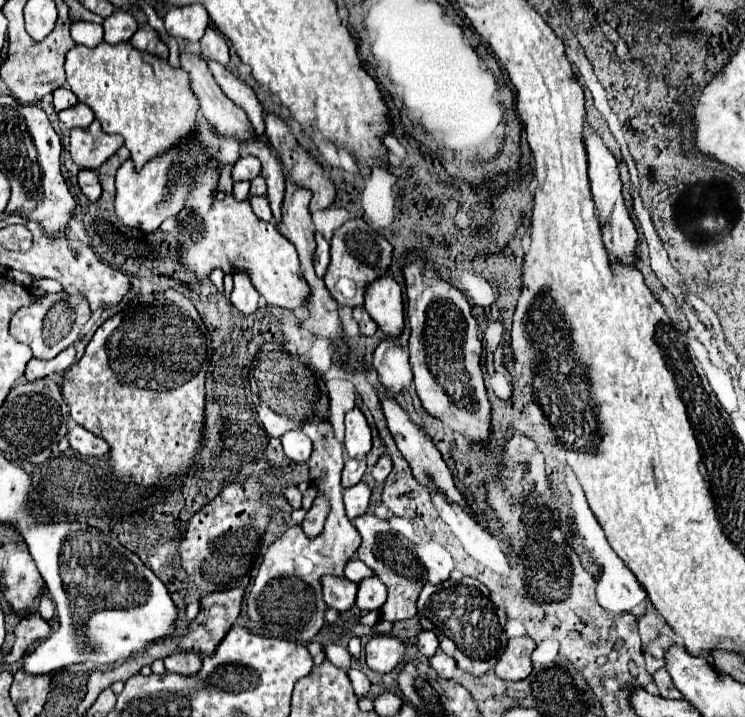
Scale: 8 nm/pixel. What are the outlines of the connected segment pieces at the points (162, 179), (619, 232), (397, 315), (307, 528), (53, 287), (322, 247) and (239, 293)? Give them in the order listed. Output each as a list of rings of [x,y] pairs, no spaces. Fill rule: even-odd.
[[[203,117],[197,119],[197,125],[193,129],[193,135],[189,135],[189,139],[181,141],[177,147],[169,147],[165,153],[153,157],[151,161],[147,161],[139,171],[133,167],[133,161],[127,159],[119,171],[117,171],[117,195],[115,195],[115,213],[117,217],[129,225],[129,227],[137,227],[145,233],[153,233],[159,229],[159,225],[171,217],[177,215],[183,209],[183,203],[189,199],[189,191],[193,191],[195,185],[195,177],[205,173],[209,169],[209,161],[219,153],[219,135],[217,131],[211,127],[211,123],[205,123]]]
[[[587,127],[585,129],[587,135],[583,139],[585,143],[585,151],[587,151],[587,159],[589,159],[589,181],[591,181],[591,193],[593,193],[593,201],[595,207],[599,211],[599,219],[601,219],[601,229],[603,229],[603,243],[609,251],[609,255],[613,255],[615,259],[621,259],[623,263],[627,261],[635,261],[635,247],[637,247],[637,229],[629,217],[629,211],[623,203],[623,195],[621,195],[621,179],[619,179],[619,169],[617,169],[617,161],[613,157],[613,153],[607,149],[607,145],[603,143],[601,135]]]
[[[389,273],[365,289],[365,309],[385,335],[397,337],[401,333],[405,323],[403,291]]]
[[[317,493],[315,501],[313,501],[313,507],[309,509],[305,521],[303,521],[303,531],[309,535],[309,537],[317,537],[321,531],[323,531],[323,525],[325,525],[325,519],[329,515],[329,499],[325,499],[323,495]]]
[[[33,277],[33,286],[50,293],[58,293],[63,290],[61,284],[52,279],[36,279]]]
[[[315,233],[315,241],[317,241],[317,247],[315,247],[315,255],[313,255],[313,267],[315,267],[317,277],[323,277],[325,269],[329,265],[329,243],[323,239],[321,233]]]
[[[235,271],[233,273],[233,281],[235,281],[235,287],[233,287],[233,293],[231,293],[231,303],[243,313],[243,315],[249,315],[257,309],[257,301],[259,301],[259,293],[257,289],[253,287],[249,275],[245,275],[245,271]]]

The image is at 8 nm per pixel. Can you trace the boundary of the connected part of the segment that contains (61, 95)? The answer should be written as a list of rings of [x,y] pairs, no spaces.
[[[67,85],[59,87],[57,91],[53,91],[53,105],[55,105],[55,111],[63,111],[67,107],[73,107],[77,103],[77,97],[73,95],[73,91],[67,89]]]

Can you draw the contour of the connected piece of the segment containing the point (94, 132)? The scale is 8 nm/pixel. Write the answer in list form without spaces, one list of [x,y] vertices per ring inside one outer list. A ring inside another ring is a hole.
[[[93,121],[87,129],[71,129],[71,159],[81,169],[101,167],[119,147],[123,145],[121,135],[109,135],[101,131],[101,125]]]

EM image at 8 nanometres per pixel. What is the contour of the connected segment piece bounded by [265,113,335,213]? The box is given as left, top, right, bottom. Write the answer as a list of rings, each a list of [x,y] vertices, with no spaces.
[[[267,113],[267,115],[265,115],[265,137],[267,137],[269,143],[275,147],[275,151],[281,155],[281,161],[285,163],[283,167],[289,171],[291,179],[293,179],[297,185],[307,187],[307,189],[313,191],[313,199],[311,199],[311,205],[309,205],[311,213],[315,213],[315,211],[319,211],[319,209],[327,209],[327,207],[331,205],[331,201],[335,199],[335,185],[325,177],[325,171],[323,171],[323,167],[317,163],[315,155],[309,153],[307,149],[303,149],[303,147],[297,143],[297,139],[295,139],[295,135],[291,133],[289,125],[287,125],[279,115],[275,115],[275,113]]]

